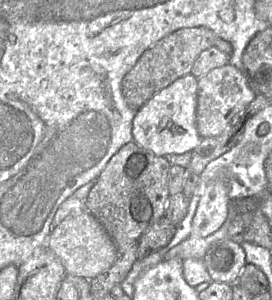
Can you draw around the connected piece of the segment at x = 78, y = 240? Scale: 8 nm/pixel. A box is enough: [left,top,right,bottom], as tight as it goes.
[46,211,117,280]

